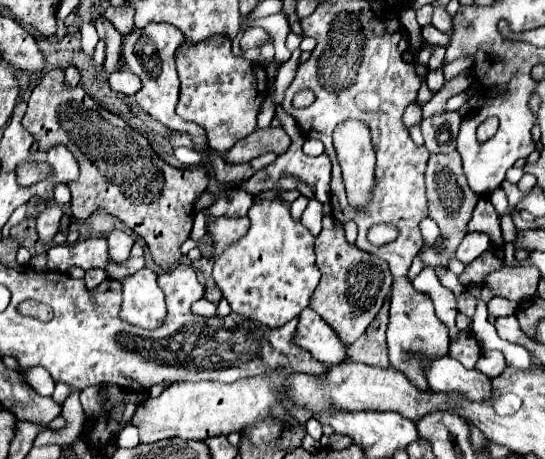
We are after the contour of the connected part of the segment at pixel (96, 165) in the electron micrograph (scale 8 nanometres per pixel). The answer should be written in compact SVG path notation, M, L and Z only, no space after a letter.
M52 69L52 71L48 71L42 79L40 79L40 83L34 87L34 91L32 91L32 95L30 95L30 99L28 99L28 109L26 109L26 113L24 113L24 117L22 117L22 125L34 135L34 139L38 141L38 147L40 147L40 151L48 151L48 149L52 149L52 145L56 147L58 143L60 145L66 145L68 147L68 151L76 157L76 161L78 161L78 167L80 167L80 175L78 175L78 179L76 181L72 181L72 185L68 183L68 189L70 189L70 193L72 193L72 217L74 219L78 219L78 221L84 221L90 213L94 213L96 209L104 209L104 211L108 211L110 215L116 215L122 223L126 223L132 231L136 231L140 237L144 237L144 241L148 243L148 247L150 247L150 253L152 253L152 257L154 257L154 261L156 261L156 265L160 265L162 269L168 269L170 265L174 265L178 259L180 259L180 245L188 239L188 235L190 235L190 229L192 229L192 207L194 207L194 201L196 201L196 197L202 193L202 191L206 191L206 187L208 187L208 175L206 175L206 169L204 167L192 167L192 169L174 169L174 167L170 167L168 163L164 163L154 151L152 151L152 147L148 145L148 141L146 141L146 137L142 137L136 129L132 129L130 125L126 125L124 123L124 119L120 119L118 115L114 115L114 113L110 113L108 109L104 109L104 107L100 107L92 97L88 97L86 95L86 91L82 89L82 87L76 87L76 89L66 89L64 87L64 69Z

